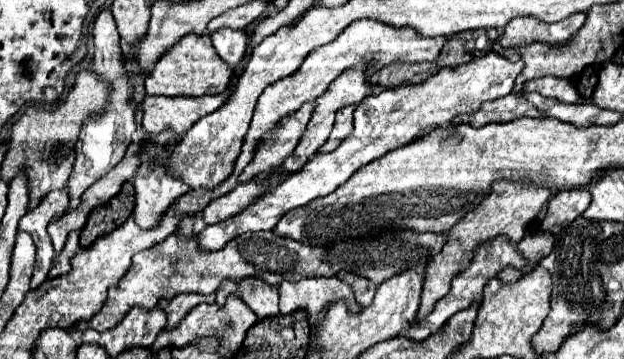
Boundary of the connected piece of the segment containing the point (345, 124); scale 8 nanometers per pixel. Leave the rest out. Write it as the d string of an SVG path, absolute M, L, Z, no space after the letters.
M336 113L336 121L332 127L330 137L320 147L320 151L334 151L334 147L352 131L352 113Z

